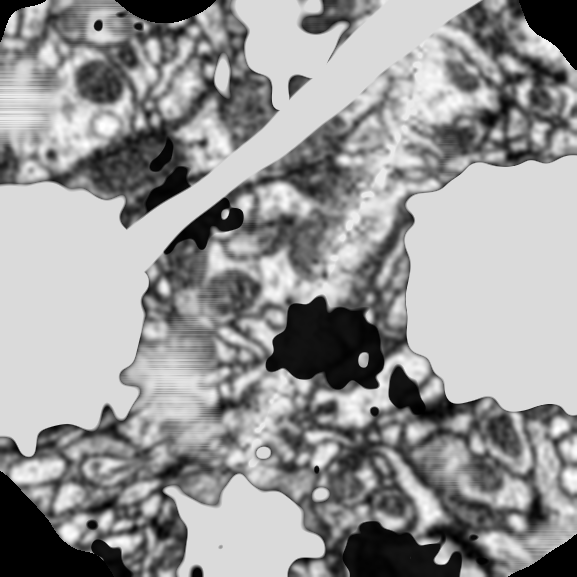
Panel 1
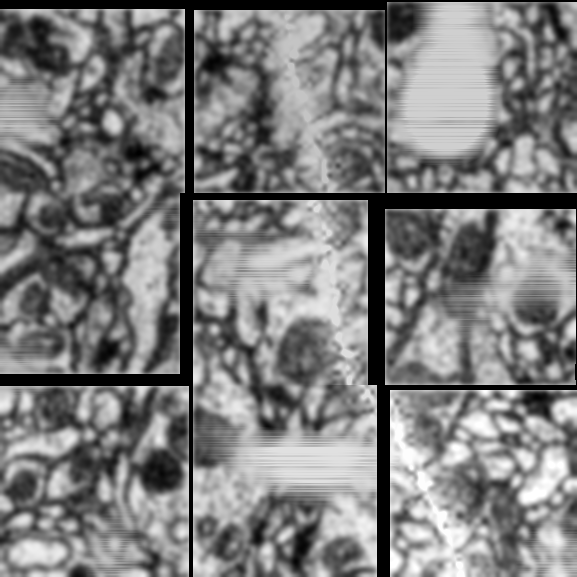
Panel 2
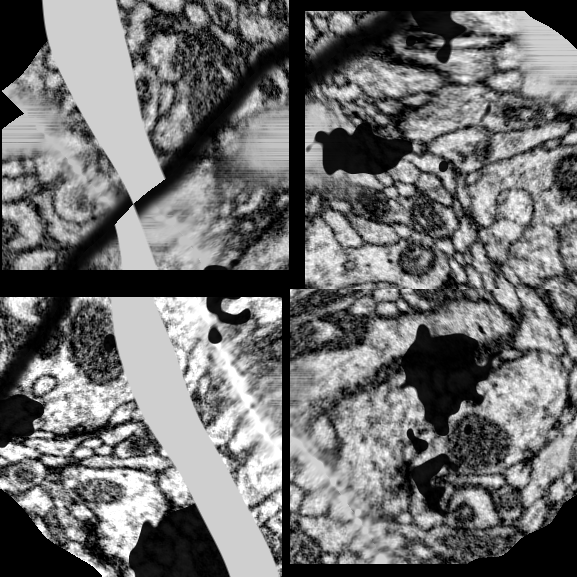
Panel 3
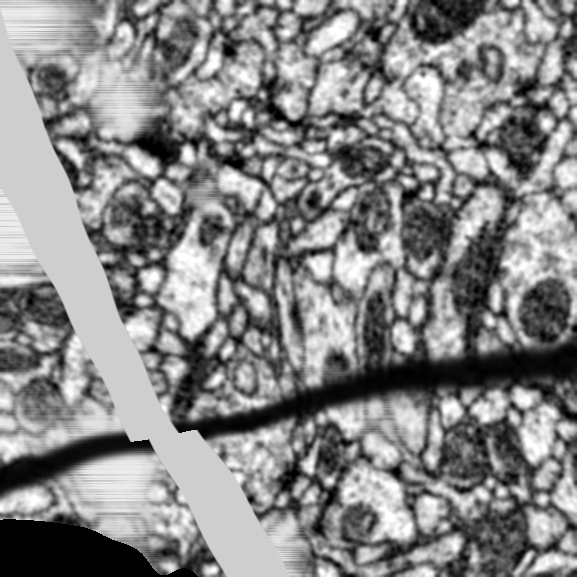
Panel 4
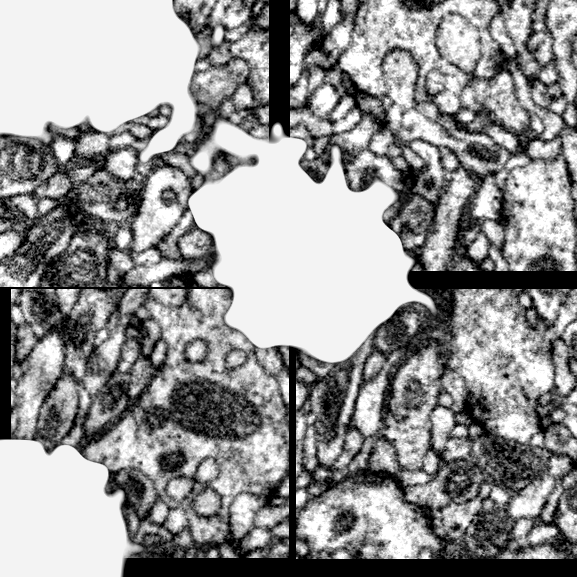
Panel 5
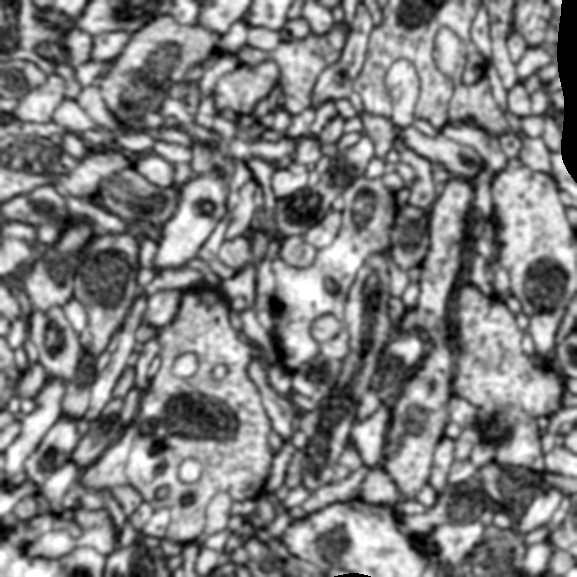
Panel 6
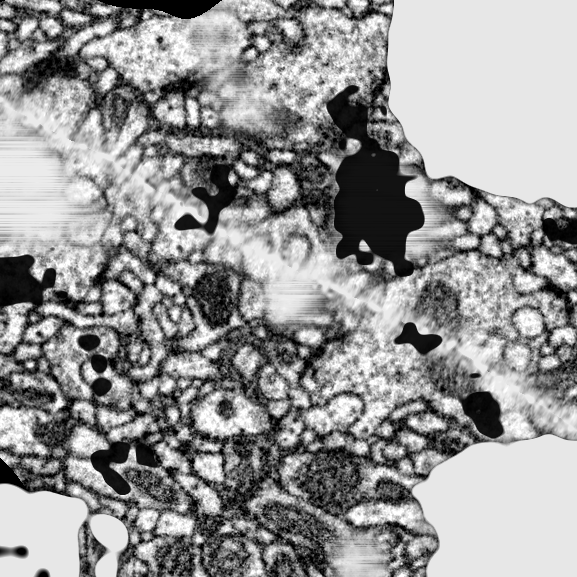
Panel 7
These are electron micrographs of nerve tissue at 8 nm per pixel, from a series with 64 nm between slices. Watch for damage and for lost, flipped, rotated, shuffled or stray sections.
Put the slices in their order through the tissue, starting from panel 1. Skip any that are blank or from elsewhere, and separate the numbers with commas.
1, 2, 4, 3, 6, 5, 7

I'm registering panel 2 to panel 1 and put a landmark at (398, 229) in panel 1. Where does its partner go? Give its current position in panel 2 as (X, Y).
(269, 393)

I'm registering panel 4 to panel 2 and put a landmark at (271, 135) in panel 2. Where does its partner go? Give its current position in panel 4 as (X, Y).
(280, 113)

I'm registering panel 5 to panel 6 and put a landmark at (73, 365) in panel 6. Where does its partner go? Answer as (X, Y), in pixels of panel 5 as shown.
(64, 338)

